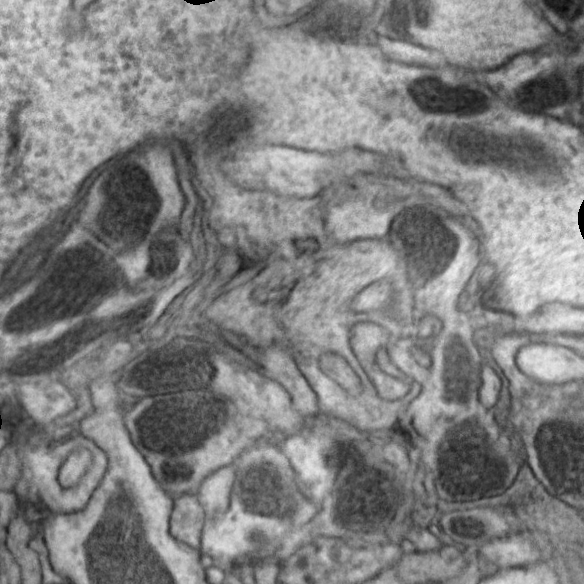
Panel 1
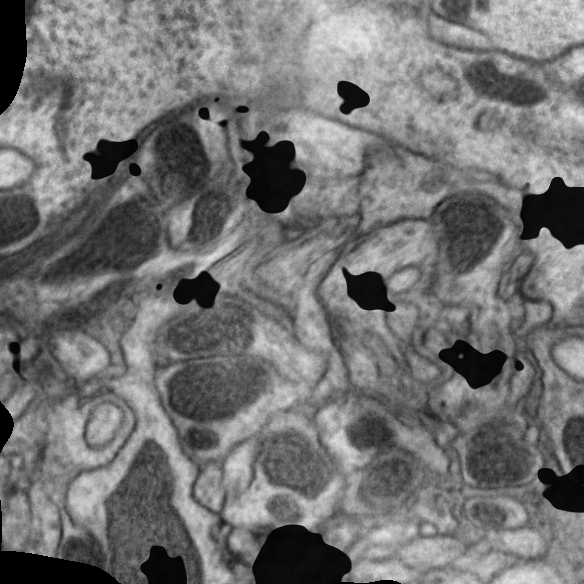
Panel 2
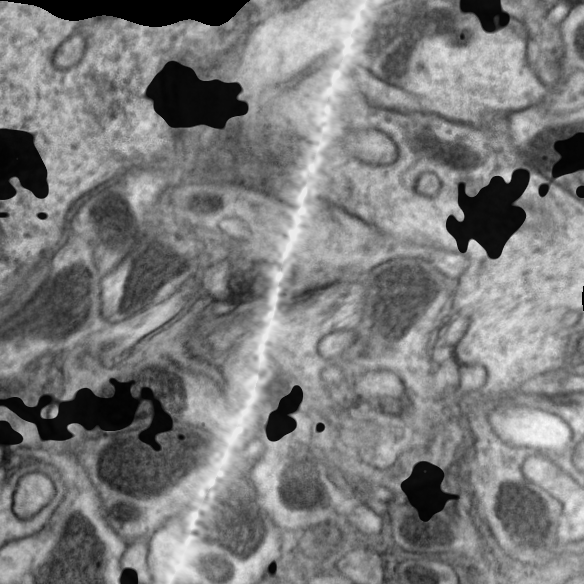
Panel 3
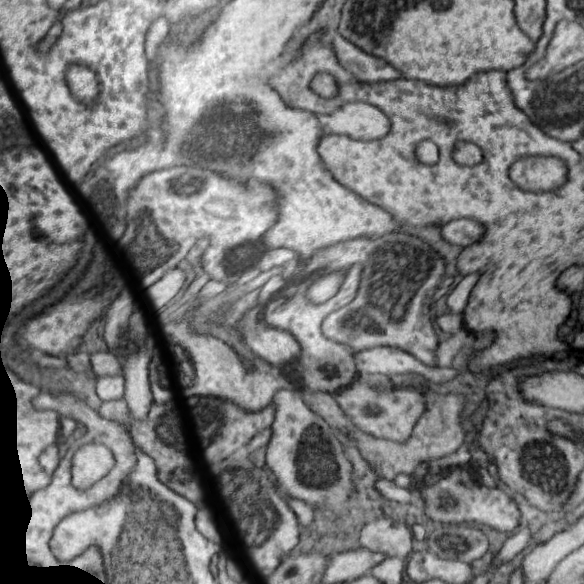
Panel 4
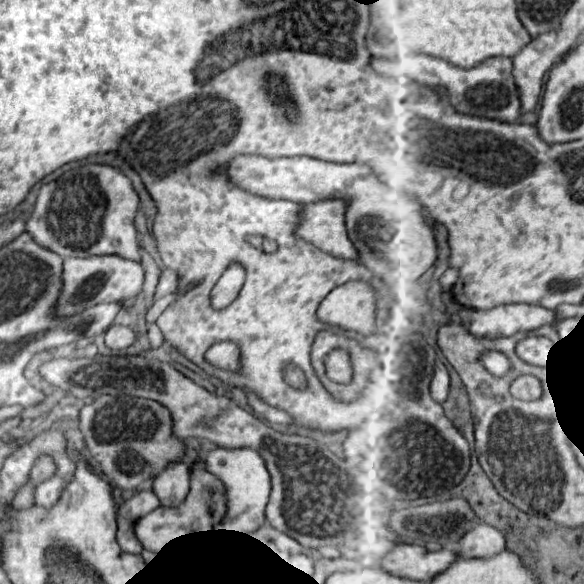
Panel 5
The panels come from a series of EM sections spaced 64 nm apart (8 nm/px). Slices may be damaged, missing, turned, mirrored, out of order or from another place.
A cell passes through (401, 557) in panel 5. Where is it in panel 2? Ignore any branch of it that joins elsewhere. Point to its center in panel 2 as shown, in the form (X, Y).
(427, 553)

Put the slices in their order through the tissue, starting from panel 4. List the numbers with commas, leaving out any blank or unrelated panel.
4, 3, 2, 1, 5

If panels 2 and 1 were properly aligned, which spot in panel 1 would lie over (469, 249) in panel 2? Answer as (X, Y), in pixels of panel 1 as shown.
(426, 264)

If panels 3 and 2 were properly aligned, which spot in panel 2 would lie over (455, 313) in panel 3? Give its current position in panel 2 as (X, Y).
(519, 249)

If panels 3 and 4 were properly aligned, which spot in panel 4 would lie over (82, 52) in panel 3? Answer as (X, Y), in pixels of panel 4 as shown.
(64, 40)

